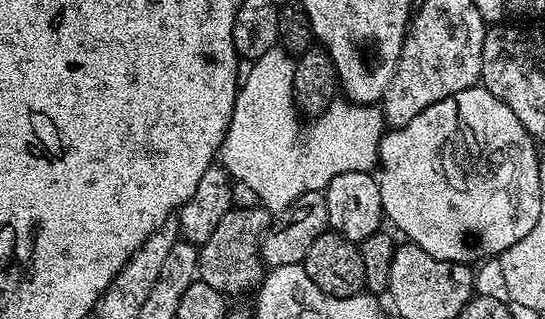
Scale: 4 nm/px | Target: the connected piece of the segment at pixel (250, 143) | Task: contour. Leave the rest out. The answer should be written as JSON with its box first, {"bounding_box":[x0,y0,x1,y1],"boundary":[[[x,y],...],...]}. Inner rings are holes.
{"bounding_box":[220,48,388,212],"boundary":[[[281,48],[264,52],[264,56],[249,63],[250,71],[247,74],[245,71],[241,79],[232,120],[220,151],[221,165],[226,167],[231,179],[256,188],[259,203],[271,212],[286,210],[297,198],[304,196],[304,192],[325,191],[326,185],[340,176],[340,172],[371,173],[379,165],[378,149],[388,126],[381,105],[349,100],[335,100],[323,114],[307,121],[307,126],[301,126],[298,123],[300,111],[293,96],[294,65],[295,59]]]}

